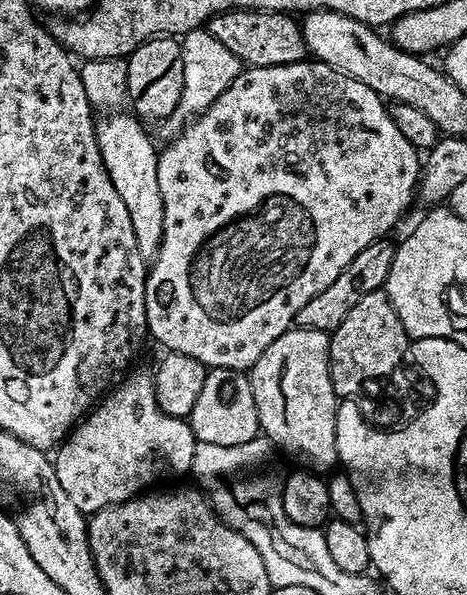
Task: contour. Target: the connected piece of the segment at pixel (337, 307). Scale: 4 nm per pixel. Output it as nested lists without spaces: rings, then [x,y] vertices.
[[[379,240],[368,244],[364,252],[356,252],[356,256],[352,256],[350,263],[342,269],[340,276],[336,276],[336,280],[332,280],[332,284],[328,284],[324,292],[316,292],[316,296],[312,296],[312,300],[308,300],[308,304],[304,304],[300,312],[296,312],[294,326],[303,330],[327,332],[340,328],[340,324],[344,324],[344,316],[348,316],[348,312],[356,308],[359,300],[364,300],[368,292],[376,292],[385,287],[388,280],[388,268],[392,268],[395,249],[393,241],[390,243],[390,240]]]

